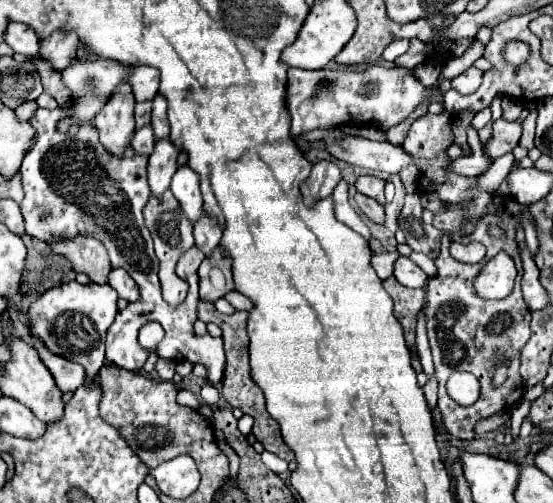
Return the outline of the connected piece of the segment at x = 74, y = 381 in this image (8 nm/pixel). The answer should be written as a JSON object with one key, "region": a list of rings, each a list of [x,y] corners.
{"region":[[[28,332],[28,336],[30,336],[30,342],[36,348],[40,360],[50,370],[50,374],[56,380],[56,386],[62,392],[74,392],[76,388],[82,386],[84,368],[80,368],[80,364],[76,364],[72,360],[64,360],[62,356],[56,356],[54,352],[48,352],[48,348],[44,348],[44,344],[40,344],[40,338],[32,336],[32,332]]]}

